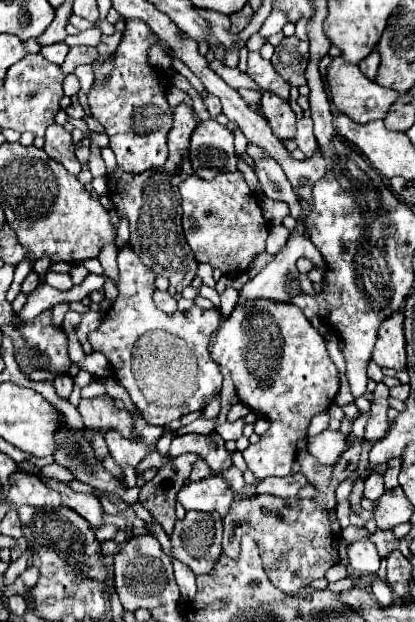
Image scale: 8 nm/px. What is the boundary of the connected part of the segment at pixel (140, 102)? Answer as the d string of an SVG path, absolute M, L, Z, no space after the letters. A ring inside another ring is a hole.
M128 20L126 22L126 32L122 36L122 42L114 54L114 70L110 78L102 86L92 86L88 94L88 104L92 116L106 128L106 134L110 138L110 148L116 154L116 162L124 172L130 174L142 174L144 170L160 168L166 158L168 158L168 148L166 148L166 136L172 128L172 110L166 102L166 90L168 90L168 80L164 74L158 74L154 66L148 62L148 48L156 42L154 32L150 26L138 20Z

